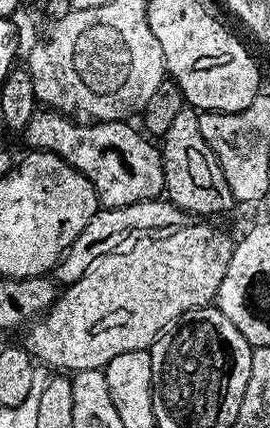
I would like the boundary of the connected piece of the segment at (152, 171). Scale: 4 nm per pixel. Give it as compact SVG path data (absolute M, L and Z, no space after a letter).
M39 108L28 120L24 131L26 142L31 151L48 150L51 154L59 154L74 170L80 173L93 184L94 191L98 194L98 201L103 207L111 206L120 208L128 204L136 204L140 200L157 198L165 191L164 168L162 167L161 149L145 133L136 131L130 127L129 121L121 122L90 122L87 124L82 120L60 114L49 108Z

